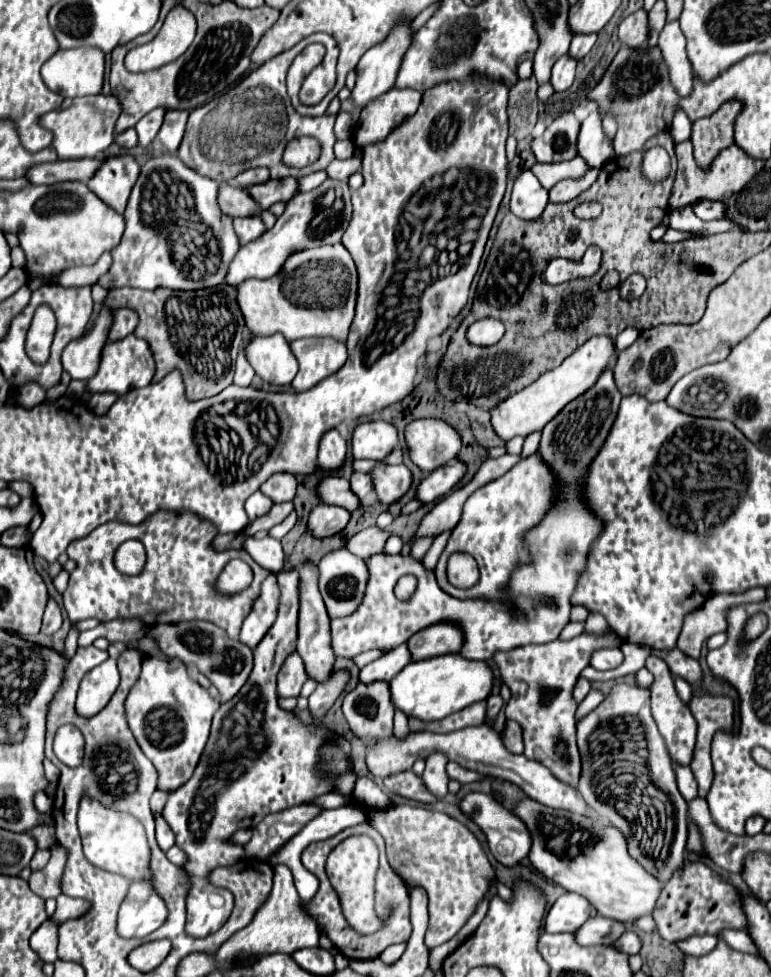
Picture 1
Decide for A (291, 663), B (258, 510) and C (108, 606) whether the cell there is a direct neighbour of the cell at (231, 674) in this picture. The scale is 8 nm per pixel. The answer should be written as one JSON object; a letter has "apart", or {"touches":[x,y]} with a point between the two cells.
{"A":"apart","B":"apart","C":{"touches":[199,620]}}

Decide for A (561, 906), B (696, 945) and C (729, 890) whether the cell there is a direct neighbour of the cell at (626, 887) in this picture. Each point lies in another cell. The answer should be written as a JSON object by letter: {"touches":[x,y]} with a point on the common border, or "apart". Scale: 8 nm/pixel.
{"A":{"touches":[585,898]},"B":"apart","C":{"touches":[658,898]}}

